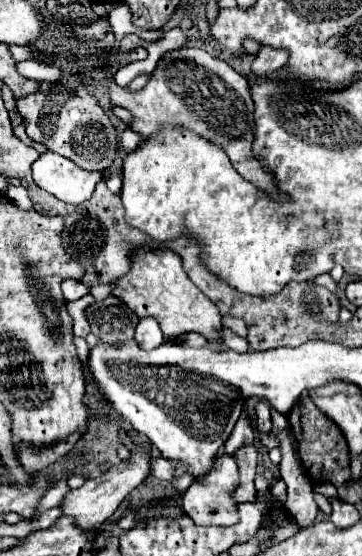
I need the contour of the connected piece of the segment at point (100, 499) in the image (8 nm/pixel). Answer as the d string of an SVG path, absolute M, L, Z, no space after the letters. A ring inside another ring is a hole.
M134 444L128 460L124 460L116 466L110 466L100 478L86 480L86 484L82 488L70 490L70 494L62 502L64 516L72 516L82 530L98 528L102 522L106 522L116 512L116 508L122 504L122 500L146 480L148 472L150 472L150 450L144 444Z

